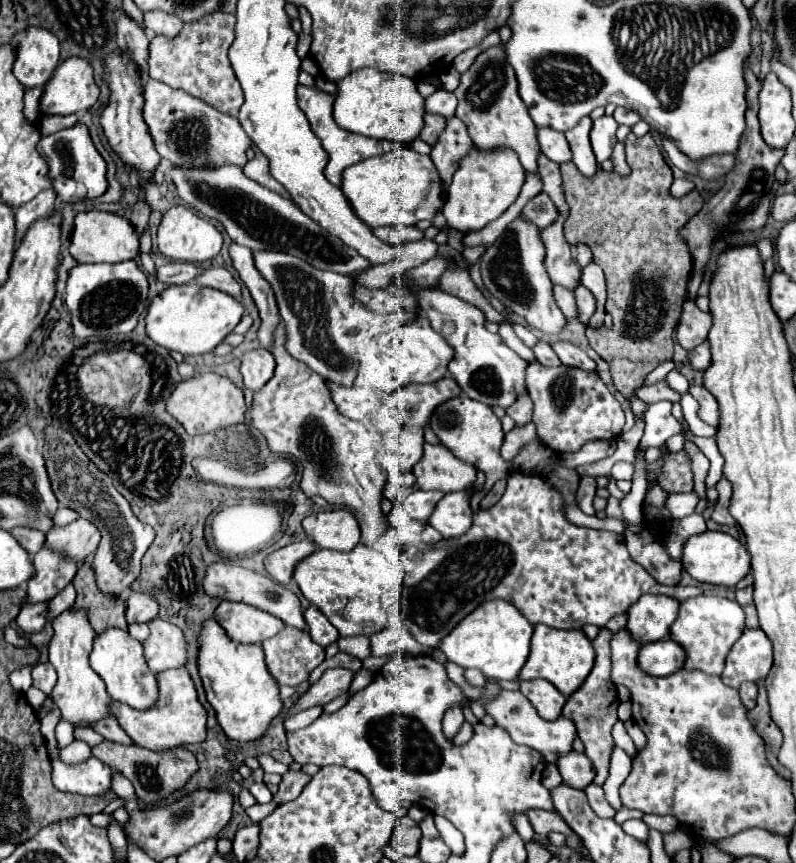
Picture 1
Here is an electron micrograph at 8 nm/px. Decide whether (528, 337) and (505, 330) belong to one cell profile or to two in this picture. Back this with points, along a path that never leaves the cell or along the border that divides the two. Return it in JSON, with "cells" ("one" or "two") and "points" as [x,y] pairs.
{"cells":"two","points":[[509,323],[513,327],[515,334],[530,349],[532,349]]}

